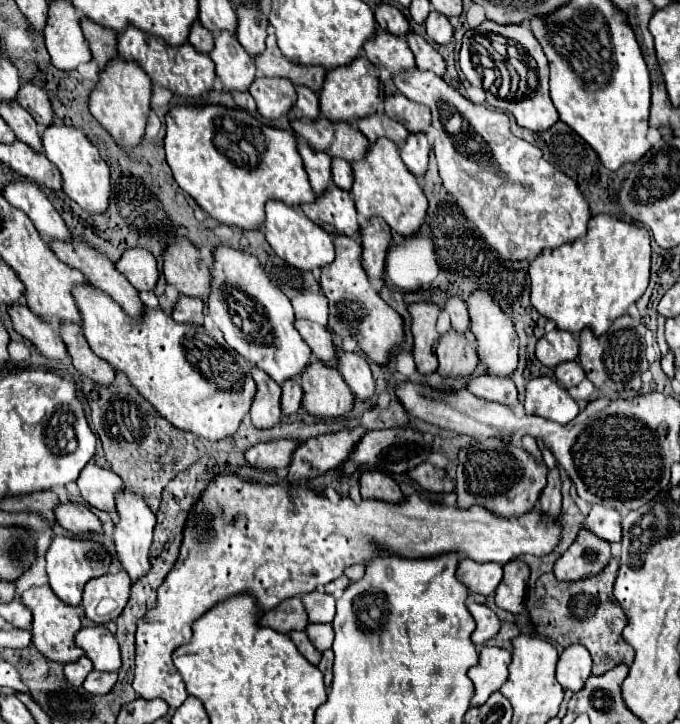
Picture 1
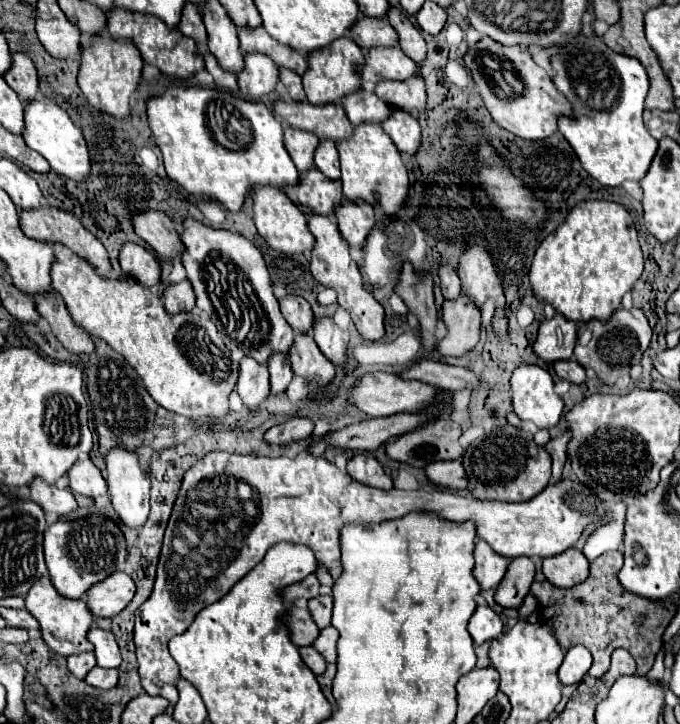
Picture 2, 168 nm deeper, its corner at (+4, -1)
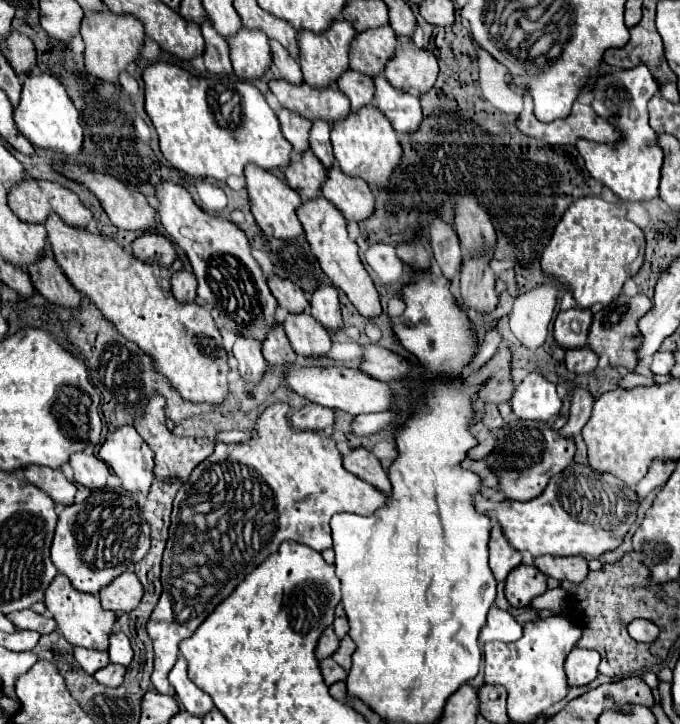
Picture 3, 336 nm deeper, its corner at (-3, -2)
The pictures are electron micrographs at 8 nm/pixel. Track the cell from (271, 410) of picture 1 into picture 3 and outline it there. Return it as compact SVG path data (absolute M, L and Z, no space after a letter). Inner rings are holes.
M238 337L232 353L238 359L238 369L240 369L242 379L248 383L260 383L268 367L260 345L254 339Z

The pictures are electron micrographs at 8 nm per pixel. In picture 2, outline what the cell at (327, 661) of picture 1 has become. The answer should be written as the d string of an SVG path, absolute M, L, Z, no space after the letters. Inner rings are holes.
M327 664L327 672L325 672L325 674L321 674L321 676L317 678L317 680L319 680L319 686L321 686L323 694L325 694L325 698L333 704L333 708L337 708L335 698L331 696L331 682L333 682L333 678L335 678L335 672L337 672L335 664Z

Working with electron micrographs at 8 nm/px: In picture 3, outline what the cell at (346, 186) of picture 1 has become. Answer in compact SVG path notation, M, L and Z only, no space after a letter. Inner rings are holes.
M314 121L312 123L312 135L310 135L310 149L312 153L322 161L326 169L336 165L336 157L332 153L332 143L330 143L330 131L332 127L326 121Z

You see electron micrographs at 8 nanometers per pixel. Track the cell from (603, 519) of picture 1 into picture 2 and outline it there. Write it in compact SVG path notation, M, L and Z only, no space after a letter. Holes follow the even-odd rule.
M625 504L613 506L613 520L607 526L597 528L589 536L589 540L583 548L583 554L589 562L595 560L597 556L601 556L603 552L617 550L619 542L623 540L623 520L625 520Z

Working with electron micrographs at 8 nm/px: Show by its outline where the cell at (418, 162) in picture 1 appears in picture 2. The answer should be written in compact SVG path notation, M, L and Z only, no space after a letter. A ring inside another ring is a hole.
M391 108L389 120L381 122L381 126L393 138L397 150L415 154L415 150L419 148L419 142L421 142L421 128L413 114L399 110L399 108Z

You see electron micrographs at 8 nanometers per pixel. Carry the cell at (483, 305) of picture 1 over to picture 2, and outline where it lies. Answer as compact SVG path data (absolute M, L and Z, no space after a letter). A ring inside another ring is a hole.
M469 244L459 258L457 274L461 278L463 292L469 294L479 308L487 298L495 298L495 316L491 324L497 332L497 338L505 340L507 338L507 318L503 316L505 296L489 250L479 244Z

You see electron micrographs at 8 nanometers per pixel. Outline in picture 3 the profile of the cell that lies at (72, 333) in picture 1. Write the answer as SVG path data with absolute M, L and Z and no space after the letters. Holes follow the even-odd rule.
M46 249L46 259L40 259L30 269L30 279L34 289L50 303L66 307L70 311L80 311L80 293L66 281L66 275L58 269L52 251Z

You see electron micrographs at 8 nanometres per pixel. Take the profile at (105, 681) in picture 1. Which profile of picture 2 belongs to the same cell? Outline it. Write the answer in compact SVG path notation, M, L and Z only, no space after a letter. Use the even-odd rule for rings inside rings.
M95 666L87 678L85 678L87 684L95 686L95 688L101 688L101 690L109 690L117 684L117 670L105 670L105 668L99 668Z

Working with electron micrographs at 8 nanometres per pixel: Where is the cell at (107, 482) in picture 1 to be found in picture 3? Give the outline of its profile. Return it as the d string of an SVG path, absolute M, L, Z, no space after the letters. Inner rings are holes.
M80 453L80 455L74 455L70 459L70 465L74 469L74 479L88 487L88 489L104 489L106 487L106 481L108 481L108 467L102 459L98 459L96 455L86 455L86 453Z

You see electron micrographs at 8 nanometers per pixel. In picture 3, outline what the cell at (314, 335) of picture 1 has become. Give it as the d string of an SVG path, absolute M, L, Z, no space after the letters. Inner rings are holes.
M270 277L268 283L270 283L270 291L276 297L278 305L284 307L288 313L302 313L310 305L304 291L298 285L294 285L292 281L280 279L280 277Z

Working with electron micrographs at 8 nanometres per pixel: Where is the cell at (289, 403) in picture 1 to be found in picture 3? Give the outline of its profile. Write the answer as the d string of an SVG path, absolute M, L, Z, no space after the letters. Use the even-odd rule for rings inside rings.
M276 327L276 331L272 331L272 335L262 343L262 355L272 367L286 367L296 361L296 353L292 351L282 327Z

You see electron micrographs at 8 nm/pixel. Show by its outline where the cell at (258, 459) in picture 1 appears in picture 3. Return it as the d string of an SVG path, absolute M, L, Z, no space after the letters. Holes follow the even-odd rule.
M316 403L304 405L300 411L292 413L290 423L298 431L322 431L334 423L334 413L328 407L320 407Z

